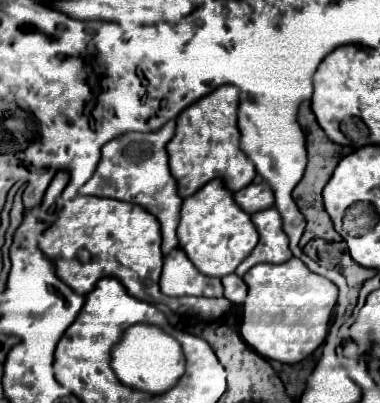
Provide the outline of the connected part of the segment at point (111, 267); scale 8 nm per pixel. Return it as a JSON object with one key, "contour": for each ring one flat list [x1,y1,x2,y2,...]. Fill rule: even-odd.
{"contour":[[76,196,62,208,60,218,42,234,38,246,44,256,56,264,56,276,82,296,88,294,100,278,116,276,130,296,148,304,162,304,162,292,158,288,162,272,160,224,138,204]]}

